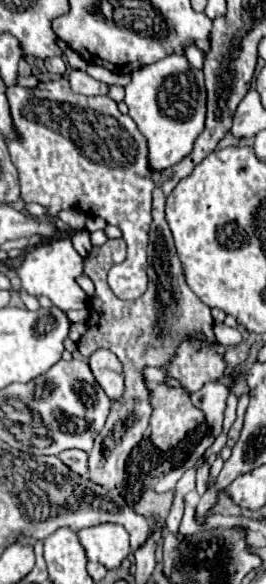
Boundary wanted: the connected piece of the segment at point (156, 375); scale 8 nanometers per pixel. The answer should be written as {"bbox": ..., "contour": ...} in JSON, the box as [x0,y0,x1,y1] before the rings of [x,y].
{"bbox":[143,368,175,388],"contour":[[[145,368],[145,370],[143,370],[143,380],[145,380],[145,384],[147,384],[149,388],[153,388],[155,384],[163,384],[163,382],[175,384],[173,378],[167,378],[167,376],[165,376],[163,368]]]}

